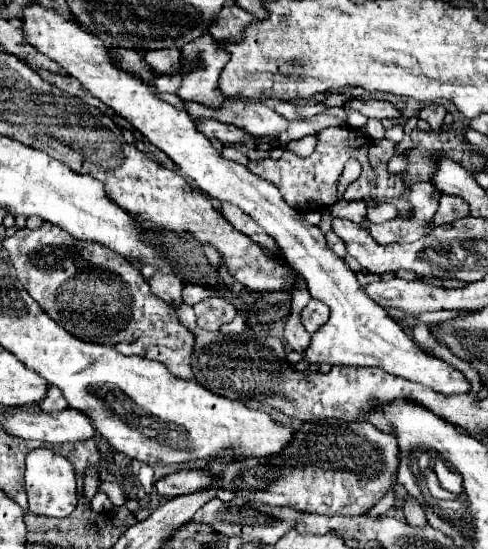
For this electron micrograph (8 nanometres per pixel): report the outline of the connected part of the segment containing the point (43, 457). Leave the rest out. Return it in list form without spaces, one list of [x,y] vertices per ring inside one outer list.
[[[35,448],[27,456],[27,472],[25,472],[25,490],[29,496],[29,512],[43,516],[65,518],[75,510],[77,492],[75,492],[75,472],[73,466],[57,452],[49,448]]]

